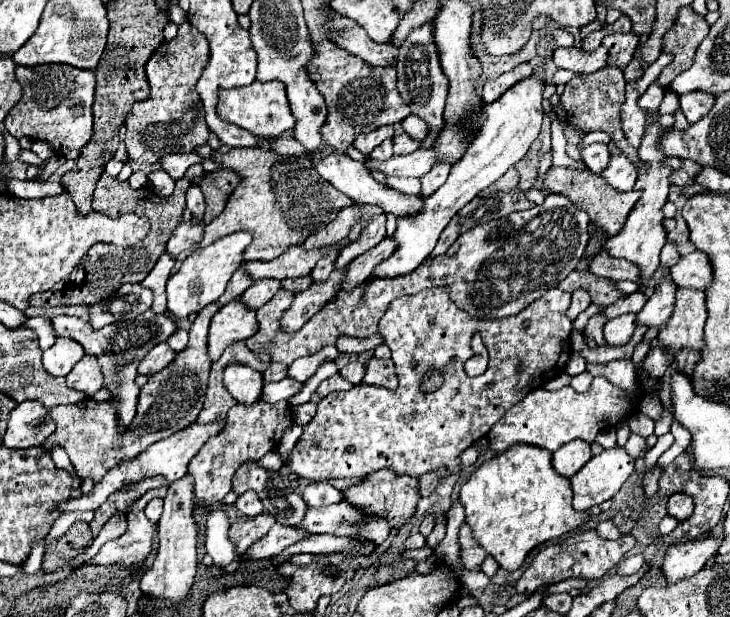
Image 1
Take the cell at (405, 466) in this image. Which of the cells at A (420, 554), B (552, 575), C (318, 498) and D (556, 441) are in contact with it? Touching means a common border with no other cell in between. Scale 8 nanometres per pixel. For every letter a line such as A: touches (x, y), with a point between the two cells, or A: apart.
A: apart
B: apart
C: touches (318, 481)
D: touches (512, 406)

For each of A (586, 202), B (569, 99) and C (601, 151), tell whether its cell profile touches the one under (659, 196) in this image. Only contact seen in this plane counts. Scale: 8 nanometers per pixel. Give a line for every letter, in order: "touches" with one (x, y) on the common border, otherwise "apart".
A: touches (629, 214)
B: touches (642, 161)
C: apart

